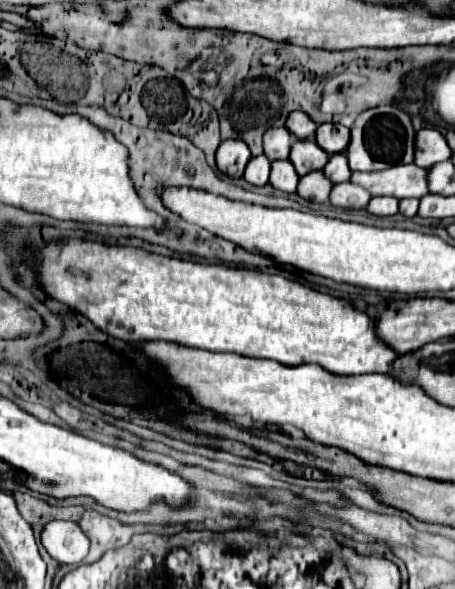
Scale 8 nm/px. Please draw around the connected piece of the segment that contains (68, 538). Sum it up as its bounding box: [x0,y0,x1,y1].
[41,521,89,565]

